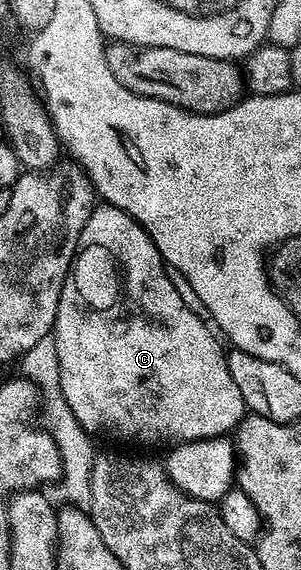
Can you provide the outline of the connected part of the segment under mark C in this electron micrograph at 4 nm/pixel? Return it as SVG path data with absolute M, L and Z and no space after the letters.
M106 203L96 204L92 208L89 219L81 231L81 239L75 248L71 269L63 280L53 336L57 343L57 363L61 371L61 391L65 395L65 403L69 403L69 411L77 415L77 423L81 423L81 427L89 435L112 433L115 437L136 437L139 441L169 441L168 443L207 440L210 437L230 434L245 416L241 390L238 389L237 383L233 383L233 375L229 375L227 353L225 348L223 349L224 342L216 336L212 326L204 318L193 315L193 311L185 307L185 299L177 295L175 281L165 268L164 259L157 251L153 239L123 209Z

